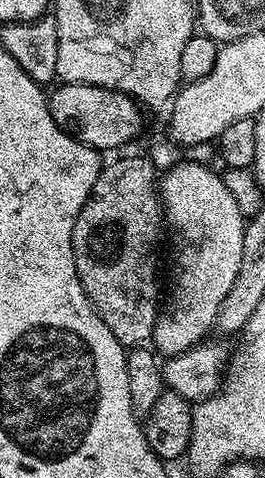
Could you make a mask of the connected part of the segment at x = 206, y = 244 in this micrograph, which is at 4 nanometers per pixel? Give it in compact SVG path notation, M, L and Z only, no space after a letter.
M177 163L166 175L164 172L159 194L164 222L177 234L173 239L177 252L173 255L169 300L158 310L151 343L160 356L169 358L202 342L207 329L216 324L219 305L239 277L247 219L239 213L239 205L235 205L221 175L201 163Z

